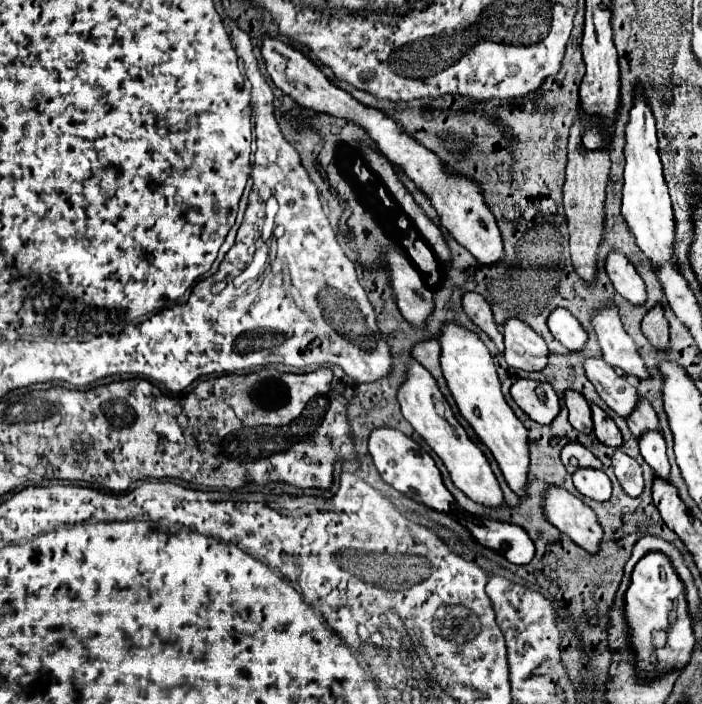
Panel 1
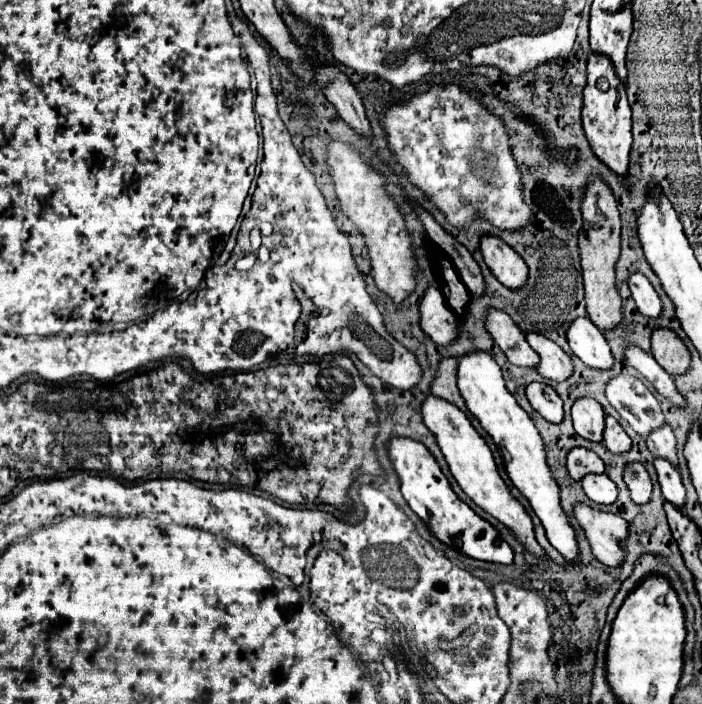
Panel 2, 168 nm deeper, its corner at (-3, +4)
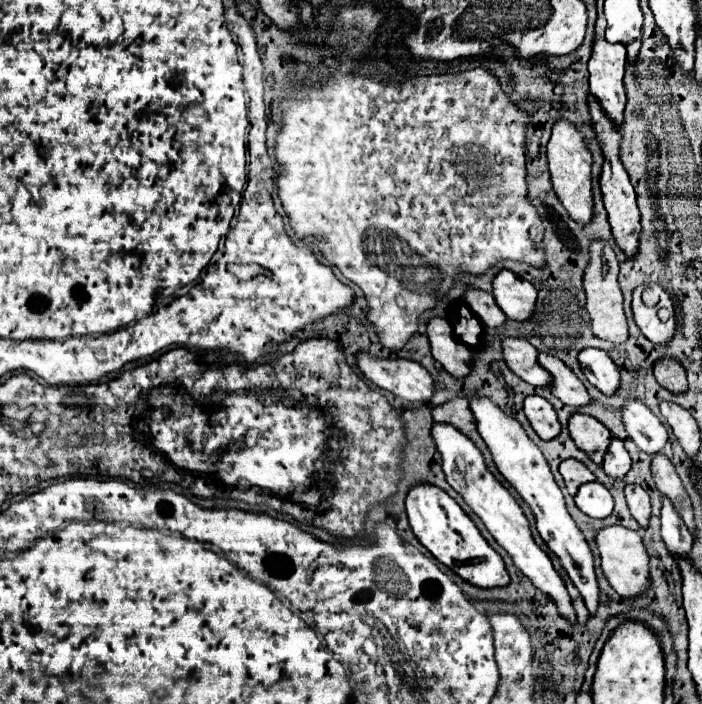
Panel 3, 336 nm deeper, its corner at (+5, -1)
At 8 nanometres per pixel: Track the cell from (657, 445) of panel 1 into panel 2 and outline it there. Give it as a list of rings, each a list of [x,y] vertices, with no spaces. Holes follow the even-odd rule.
[[[656,459],[654,463],[656,471],[658,471],[658,479],[660,479],[660,487],[662,487],[662,495],[668,503],[672,503],[674,507],[682,509],[686,503],[686,489],[682,485],[680,473],[676,471],[676,467],[672,463],[668,463],[666,459]]]

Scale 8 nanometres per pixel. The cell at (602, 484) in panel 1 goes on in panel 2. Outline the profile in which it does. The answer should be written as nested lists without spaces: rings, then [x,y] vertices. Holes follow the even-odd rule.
[[[602,473],[602,475],[586,475],[582,481],[582,489],[588,495],[590,501],[598,503],[598,505],[612,505],[618,497],[618,489],[614,485],[614,481]]]

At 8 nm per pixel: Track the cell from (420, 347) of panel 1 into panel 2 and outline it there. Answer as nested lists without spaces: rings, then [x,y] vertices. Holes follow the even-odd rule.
[[[448,357],[448,359],[442,359],[440,361],[440,367],[438,367],[438,375],[432,383],[432,395],[440,397],[440,399],[446,399],[448,403],[454,403],[458,409],[462,409],[470,421],[478,427],[478,421],[476,417],[472,417],[472,413],[468,413],[466,405],[464,405],[464,399],[458,391],[458,385],[456,385],[456,367],[458,367],[458,361]]]

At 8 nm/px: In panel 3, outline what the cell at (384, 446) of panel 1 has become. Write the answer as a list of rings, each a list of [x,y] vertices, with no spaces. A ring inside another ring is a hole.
[[[420,482],[412,486],[406,494],[406,514],[412,532],[420,540],[420,544],[442,564],[446,564],[452,572],[460,578],[468,580],[470,584],[492,588],[508,584],[508,572],[504,568],[504,560],[498,552],[484,540],[476,524],[466,516],[466,512],[438,486],[428,482]]]

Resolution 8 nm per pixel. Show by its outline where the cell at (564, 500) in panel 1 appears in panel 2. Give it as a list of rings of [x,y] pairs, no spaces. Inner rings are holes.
[[[576,505],[574,515],[590,541],[596,559],[608,567],[624,563],[624,539],[628,539],[628,521],[614,513]]]

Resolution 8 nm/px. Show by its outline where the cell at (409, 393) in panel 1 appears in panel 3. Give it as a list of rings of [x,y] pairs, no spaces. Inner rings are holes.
[[[434,424],[432,440],[442,456],[442,470],[446,474],[446,482],[464,498],[464,502],[472,508],[472,512],[484,522],[484,526],[490,530],[496,542],[510,554],[516,568],[524,576],[528,576],[536,588],[540,588],[546,596],[550,596],[558,604],[558,610],[562,616],[566,616],[568,620],[574,620],[576,612],[570,604],[570,596],[566,592],[562,578],[556,574],[548,554],[536,546],[522,508],[516,504],[512,494],[486,468],[482,452],[474,446],[474,442],[468,436],[464,436],[452,424]]]

